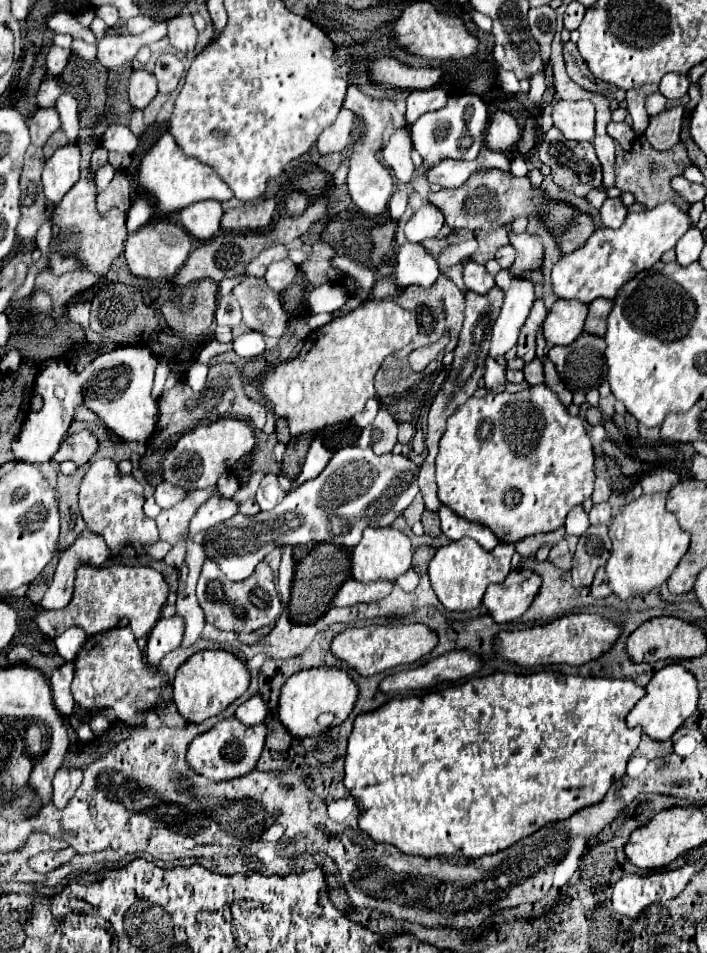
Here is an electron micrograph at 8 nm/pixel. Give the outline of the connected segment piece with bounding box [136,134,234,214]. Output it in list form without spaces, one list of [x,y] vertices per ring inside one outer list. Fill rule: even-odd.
[[[162,134],[158,142],[142,156],[138,172],[136,172],[136,184],[144,190],[144,194],[154,202],[156,212],[180,212],[182,208],[188,208],[200,200],[218,200],[226,202],[234,198],[234,192],[216,176],[216,172],[202,162],[184,156],[170,134]]]

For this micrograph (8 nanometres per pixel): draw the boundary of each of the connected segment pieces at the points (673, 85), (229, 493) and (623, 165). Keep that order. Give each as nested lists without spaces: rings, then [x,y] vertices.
[[[668,72],[662,82],[660,82],[660,92],[670,98],[670,100],[678,100],[682,96],[688,94],[690,88],[690,78],[688,74],[678,74],[678,72]]]
[[[226,472],[224,476],[220,476],[220,480],[216,482],[218,486],[218,492],[224,496],[224,498],[232,498],[236,494],[236,490],[240,488],[240,482],[236,476],[232,476],[230,472]]]
[[[638,136],[634,140],[634,146],[630,152],[624,152],[622,156],[616,158],[616,188],[620,188],[622,192],[632,192],[636,196],[636,202],[644,204],[646,208],[654,208],[656,204],[662,202],[676,202],[678,198],[672,196],[672,188],[670,188],[670,180],[674,176],[684,174],[686,166],[690,166],[690,158],[686,154],[684,144],[676,144],[672,150],[668,152],[658,152],[654,150],[646,136]]]

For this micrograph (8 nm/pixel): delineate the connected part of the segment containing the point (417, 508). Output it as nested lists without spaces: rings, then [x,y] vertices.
[[[418,494],[416,496],[416,500],[404,510],[404,520],[406,520],[406,524],[408,526],[414,526],[418,520],[420,520],[420,516],[422,516],[422,512],[424,512],[424,502],[422,502],[422,496]]]

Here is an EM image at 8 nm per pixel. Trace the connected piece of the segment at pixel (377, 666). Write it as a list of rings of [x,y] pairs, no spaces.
[[[408,624],[408,626],[398,626],[398,628],[366,626],[366,628],[348,628],[348,630],[340,632],[332,640],[330,650],[332,650],[334,658],[342,660],[358,676],[370,678],[370,676],[382,674],[386,670],[392,670],[396,666],[408,666],[408,664],[424,658],[436,646],[436,642],[438,642],[436,634],[424,624]]]

